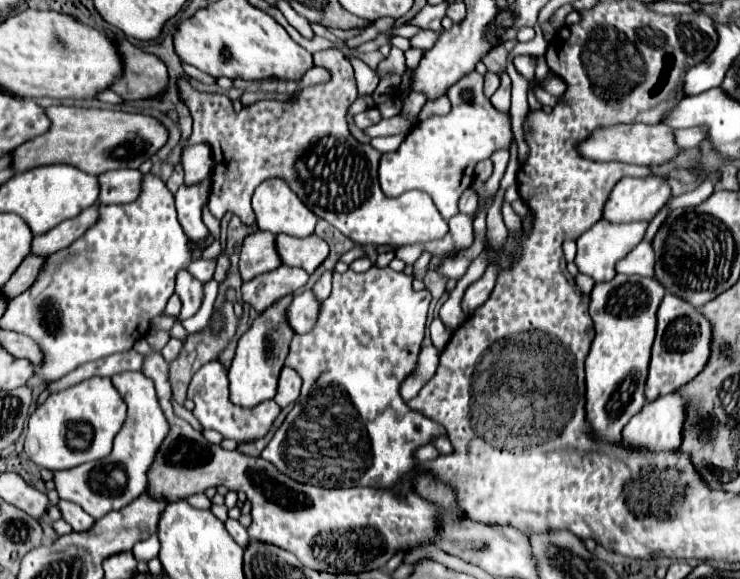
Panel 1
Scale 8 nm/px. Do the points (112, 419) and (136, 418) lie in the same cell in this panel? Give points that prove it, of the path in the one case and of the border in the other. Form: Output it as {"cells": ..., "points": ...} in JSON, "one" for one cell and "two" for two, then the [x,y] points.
{"cells":"two","points":[[102,458],[111,453],[114,439],[117,437],[119,430],[124,426],[127,413],[127,405],[119,391],[113,386],[111,380]]}

